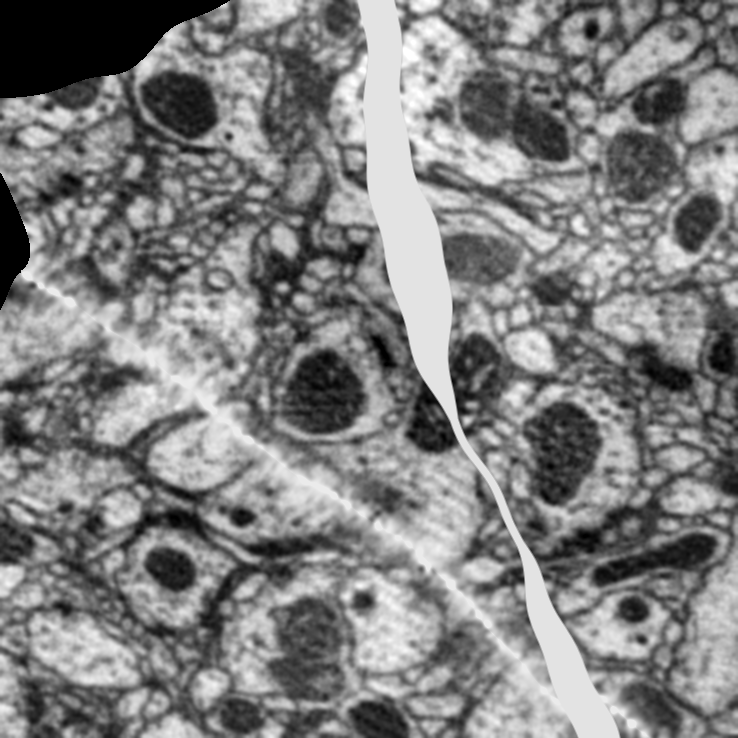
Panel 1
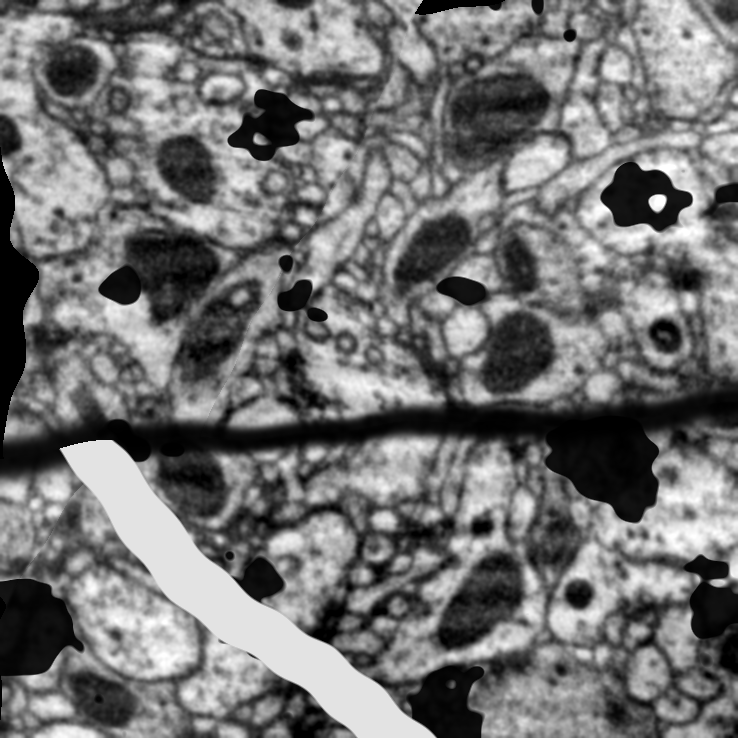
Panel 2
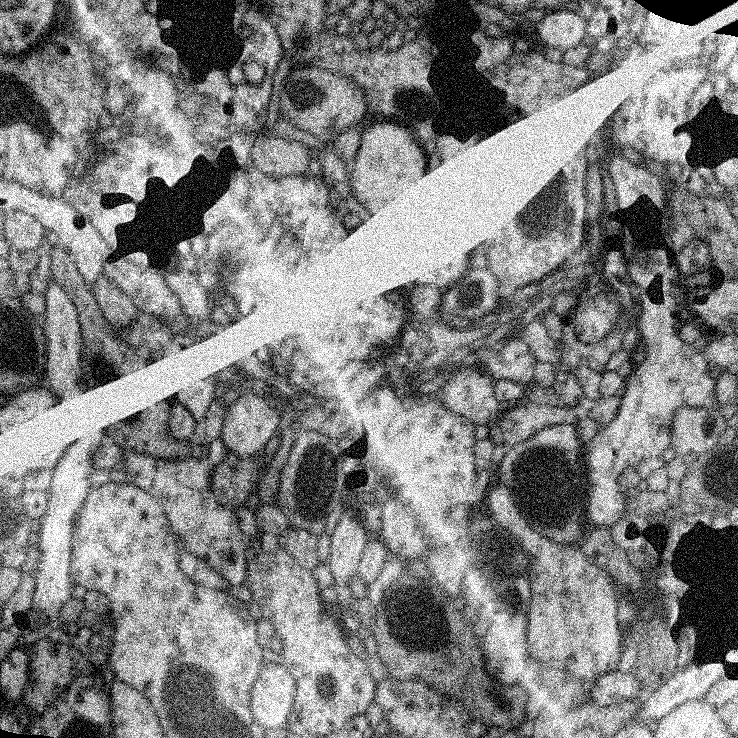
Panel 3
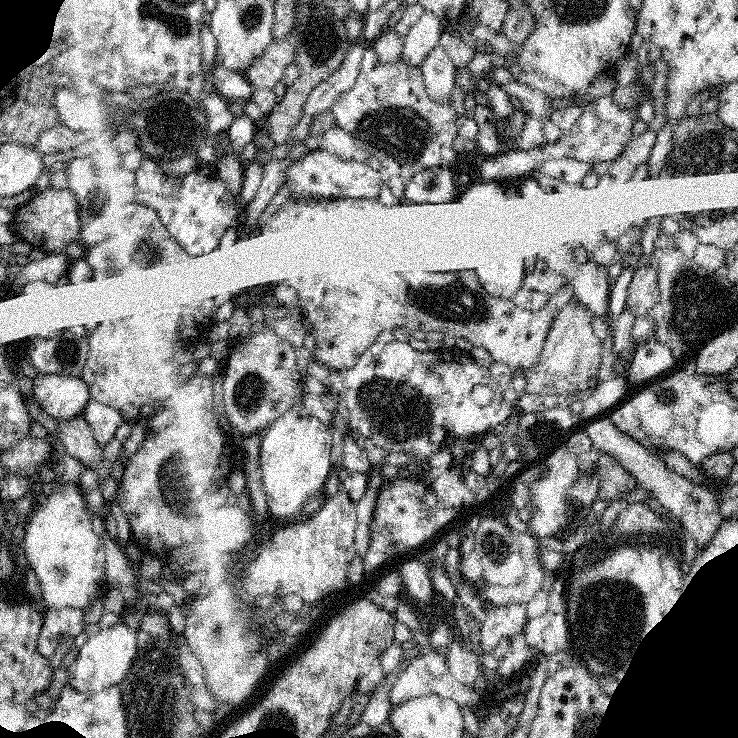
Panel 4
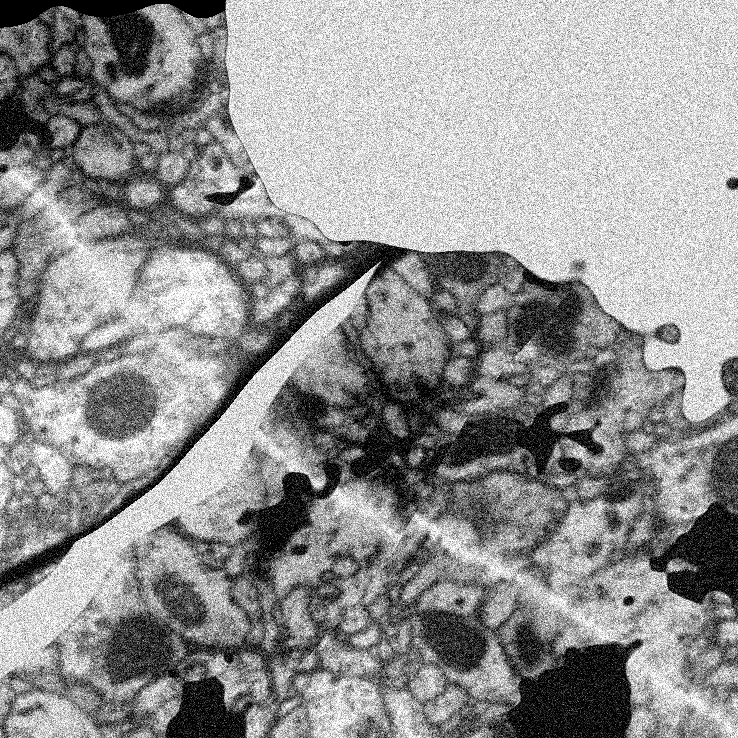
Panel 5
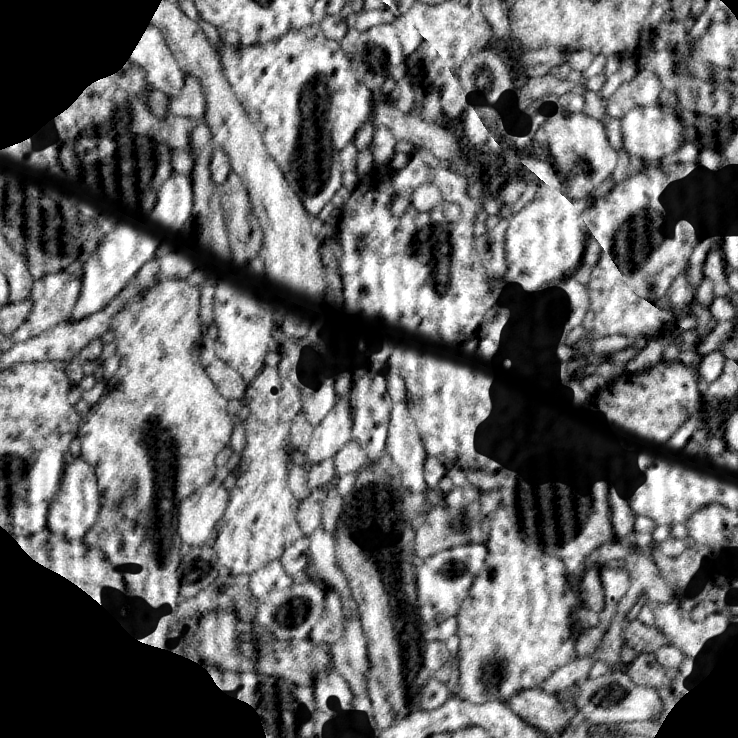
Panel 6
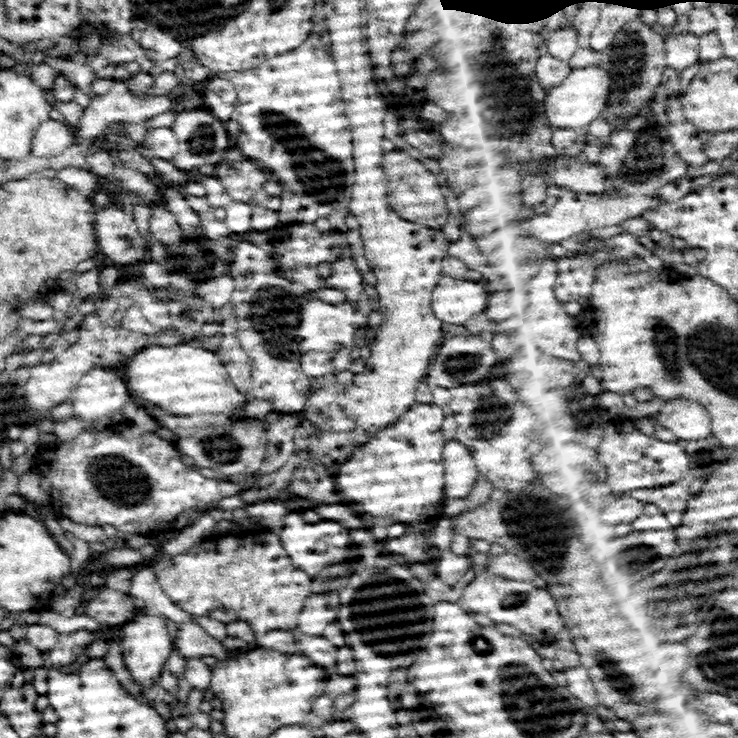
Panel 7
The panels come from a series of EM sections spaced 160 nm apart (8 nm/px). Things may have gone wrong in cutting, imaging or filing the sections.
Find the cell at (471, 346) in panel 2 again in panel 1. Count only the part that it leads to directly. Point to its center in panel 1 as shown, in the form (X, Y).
(532, 349)

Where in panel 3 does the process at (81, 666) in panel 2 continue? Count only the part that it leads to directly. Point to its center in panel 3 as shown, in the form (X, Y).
(732, 256)

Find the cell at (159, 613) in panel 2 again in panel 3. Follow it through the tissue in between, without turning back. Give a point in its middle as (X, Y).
(672, 378)

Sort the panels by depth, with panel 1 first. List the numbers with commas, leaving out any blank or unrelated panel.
1, 4, 7, 6, 3, 5, 2

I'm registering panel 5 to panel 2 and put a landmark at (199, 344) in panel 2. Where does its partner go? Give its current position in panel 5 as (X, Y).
(147, 576)

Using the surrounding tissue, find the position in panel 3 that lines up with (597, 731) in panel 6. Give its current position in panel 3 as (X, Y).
(702, 682)

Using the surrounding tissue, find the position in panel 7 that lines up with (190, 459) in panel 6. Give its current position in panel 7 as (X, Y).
(654, 376)

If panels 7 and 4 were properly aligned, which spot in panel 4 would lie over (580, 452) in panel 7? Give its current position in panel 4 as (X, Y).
(421, 54)

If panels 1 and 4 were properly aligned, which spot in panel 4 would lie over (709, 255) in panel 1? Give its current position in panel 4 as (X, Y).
(635, 69)

